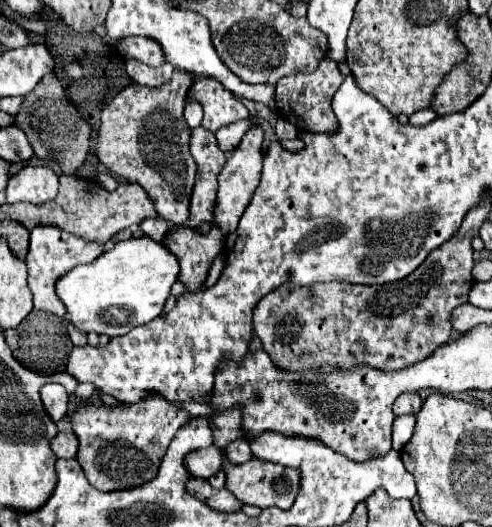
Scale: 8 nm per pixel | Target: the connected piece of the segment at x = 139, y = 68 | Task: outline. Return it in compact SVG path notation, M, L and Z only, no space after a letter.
M135 60L127 62L127 74L137 84L151 86L151 88L157 88L157 86L163 86L165 82L169 82L171 80L171 68L173 66L167 66L167 64L151 68L151 66L145 66L143 62L135 62Z

